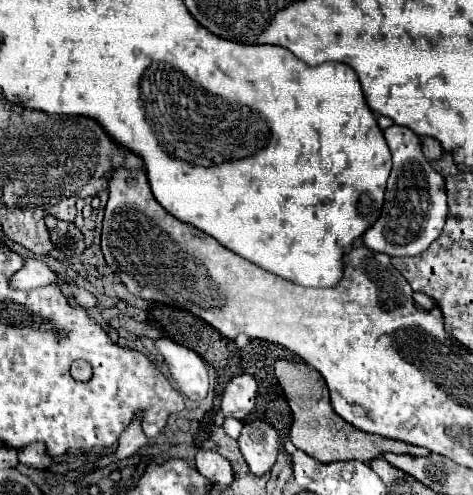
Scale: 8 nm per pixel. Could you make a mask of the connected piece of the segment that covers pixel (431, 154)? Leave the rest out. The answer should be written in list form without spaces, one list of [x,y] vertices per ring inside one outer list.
[[[421,138],[421,150],[423,150],[423,156],[427,160],[437,160],[441,156],[441,152],[443,152],[439,142],[433,140],[433,138]]]

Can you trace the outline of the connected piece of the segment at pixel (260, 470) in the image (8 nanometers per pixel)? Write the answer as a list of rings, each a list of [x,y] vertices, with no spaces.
[[[263,420],[247,422],[237,442],[255,476],[263,476],[273,468],[279,454],[279,436],[271,424]]]

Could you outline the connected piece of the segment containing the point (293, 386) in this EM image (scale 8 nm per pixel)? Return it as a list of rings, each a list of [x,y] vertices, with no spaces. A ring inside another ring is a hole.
[[[279,360],[279,362],[275,362],[275,376],[277,376],[277,380],[287,396],[287,402],[291,406],[291,412],[293,412],[293,426],[291,426],[289,438],[295,444],[295,448],[303,450],[311,458],[315,458],[323,464],[329,464],[329,462],[347,462],[347,460],[371,462],[373,458],[379,458],[385,452],[409,454],[409,456],[427,456],[429,454],[427,448],[411,446],[411,444],[383,438],[383,436],[363,434],[361,430],[355,430],[349,422],[343,422],[343,418],[339,418],[329,404],[329,390],[325,386],[323,376],[309,364]]]

